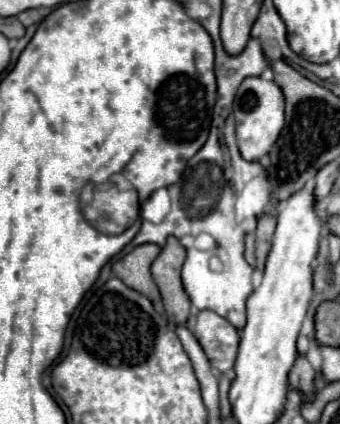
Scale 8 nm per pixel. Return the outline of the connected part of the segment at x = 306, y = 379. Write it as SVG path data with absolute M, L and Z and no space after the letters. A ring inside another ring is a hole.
M298 357L292 371L290 371L290 385L304 395L304 399L314 399L314 377L316 377L316 371L312 369L312 365L306 361L306 357Z

